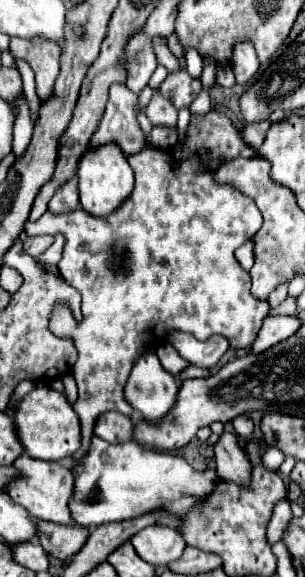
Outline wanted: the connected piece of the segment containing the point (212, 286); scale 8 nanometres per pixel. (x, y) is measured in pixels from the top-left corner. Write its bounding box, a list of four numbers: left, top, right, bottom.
[24,109,270,465]

